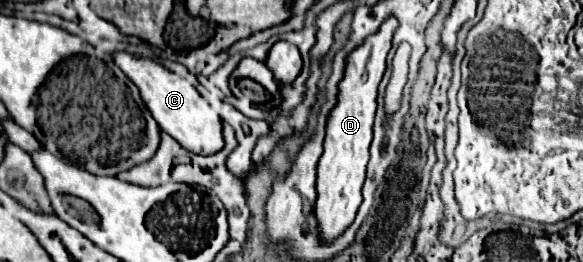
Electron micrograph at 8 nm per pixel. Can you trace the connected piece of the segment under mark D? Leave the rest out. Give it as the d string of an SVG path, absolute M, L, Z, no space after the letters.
M388 18L376 34L366 38L366 42L348 56L344 78L340 82L338 104L332 110L326 126L324 154L318 162L316 218L318 218L318 238L322 244L324 244L324 234L328 240L326 244L332 244L338 236L342 236L348 224L352 224L358 206L362 204L362 184L366 178L368 148L372 142L372 122L376 112L378 84L386 68L386 54L390 50L392 32L396 28L398 20Z

